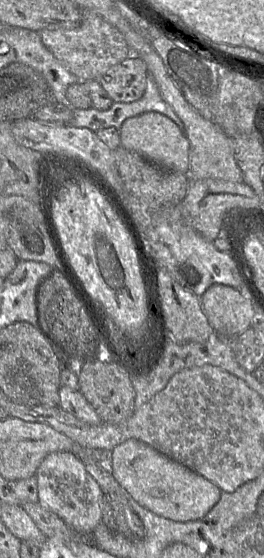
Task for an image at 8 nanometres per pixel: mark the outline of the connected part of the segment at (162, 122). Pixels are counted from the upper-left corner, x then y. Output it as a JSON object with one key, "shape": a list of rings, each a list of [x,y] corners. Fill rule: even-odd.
{"shape":[[[146,112],[126,119],[121,128],[121,147],[137,153],[147,161],[169,171],[188,173],[190,161],[190,142],[176,123],[158,112]]]}

